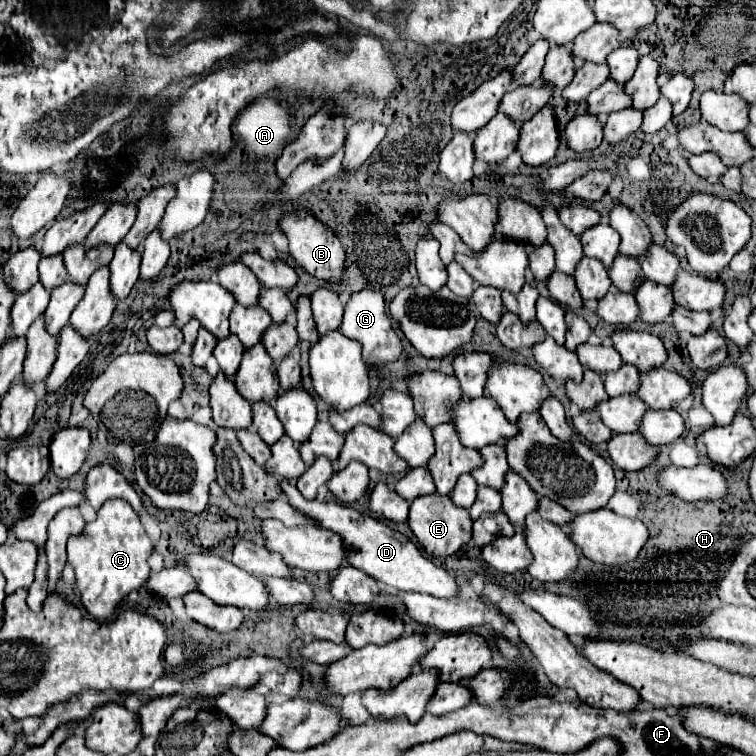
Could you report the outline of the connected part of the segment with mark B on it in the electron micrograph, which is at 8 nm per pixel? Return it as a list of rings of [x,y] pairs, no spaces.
[[[284,213],[280,219],[280,229],[290,241],[290,255],[296,259],[296,263],[310,273],[316,279],[322,279],[326,283],[340,283],[342,275],[346,271],[346,253],[342,243],[336,239],[332,229],[328,229],[324,223],[320,223],[316,217],[306,215],[300,219],[296,213]]]

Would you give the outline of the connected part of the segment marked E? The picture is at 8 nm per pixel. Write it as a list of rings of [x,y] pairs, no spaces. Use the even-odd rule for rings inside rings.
[[[436,493],[414,499],[414,503],[410,505],[408,525],[410,525],[412,533],[418,537],[424,551],[428,555],[434,555],[434,557],[454,555],[464,543],[468,543],[472,539],[470,513],[466,509],[454,505],[450,497],[442,497],[442,495],[436,495]]]

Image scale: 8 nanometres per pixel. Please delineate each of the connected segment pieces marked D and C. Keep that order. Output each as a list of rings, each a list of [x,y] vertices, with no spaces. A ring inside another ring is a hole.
[[[280,481],[284,495],[290,499],[290,505],[298,511],[302,511],[304,515],[308,515],[310,519],[314,519],[318,525],[338,533],[342,537],[342,541],[346,543],[346,547],[354,547],[354,555],[348,555],[348,561],[362,569],[364,573],[368,573],[370,577],[374,577],[376,581],[382,581],[386,585],[392,585],[394,589],[400,591],[414,591],[414,593],[426,593],[438,599],[452,599],[460,593],[456,579],[452,575],[448,575],[442,567],[436,567],[430,559],[426,559],[418,547],[402,533],[386,527],[382,521],[370,517],[370,515],[362,515],[352,507],[346,505],[338,505],[338,503],[326,503],[326,501],[306,501],[294,485],[290,485],[288,481]]]
[[[110,499],[98,511],[96,521],[86,523],[84,533],[70,537],[68,541],[68,563],[76,573],[76,587],[80,591],[82,605],[90,617],[106,621],[114,615],[116,607],[132,591],[140,591],[150,577],[148,557],[152,543],[140,523],[136,511],[122,499]]]

